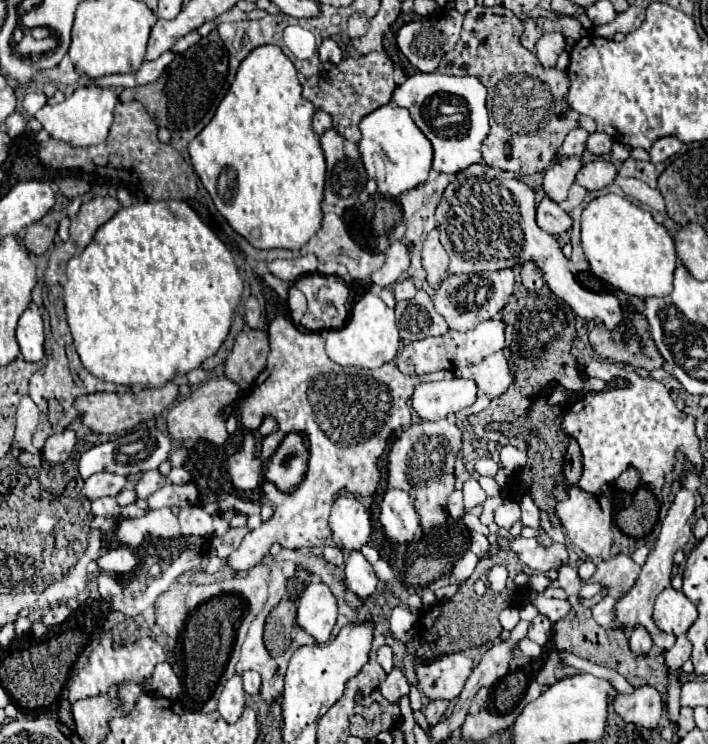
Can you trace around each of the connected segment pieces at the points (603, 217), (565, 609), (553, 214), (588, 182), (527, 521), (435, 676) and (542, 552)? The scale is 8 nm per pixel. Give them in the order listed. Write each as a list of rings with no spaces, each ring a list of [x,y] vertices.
[[[615,193],[601,195],[587,203],[581,213],[581,247],[590,271],[629,297],[663,297],[671,293],[677,253],[669,231],[649,211]]]
[[[539,593],[533,603],[537,605],[539,613],[547,615],[553,623],[559,621],[559,619],[563,619],[563,617],[569,613],[569,609],[571,609],[569,601],[565,601],[565,599],[549,599],[549,597],[545,597],[543,593]]]
[[[543,197],[543,201],[537,205],[537,225],[551,233],[551,235],[559,235],[567,229],[571,229],[571,217],[551,199]]]
[[[597,157],[595,161],[583,163],[583,167],[577,173],[577,183],[587,187],[589,191],[595,191],[605,185],[611,185],[615,177],[617,177],[615,165],[605,157]]]
[[[523,497],[521,499],[521,521],[523,521],[523,525],[529,525],[529,527],[533,527],[533,529],[537,529],[537,531],[543,531],[543,527],[541,527],[541,519],[539,519],[539,509],[537,509],[537,505],[533,503],[533,499],[531,497]]]
[[[417,653],[409,655],[417,673],[419,687],[429,699],[455,699],[459,697],[467,677],[473,671],[473,661],[463,653],[439,655],[431,661],[417,657]]]
[[[523,536],[517,537],[509,545],[519,559],[529,565],[535,571],[547,573],[555,567],[559,567],[559,563],[566,563],[569,561],[567,549],[564,545],[554,542],[551,547],[539,547],[539,543],[535,538],[525,538]]]

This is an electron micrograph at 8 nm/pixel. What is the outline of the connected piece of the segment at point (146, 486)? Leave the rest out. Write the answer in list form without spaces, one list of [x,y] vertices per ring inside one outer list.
[[[155,469],[155,471],[145,471],[139,479],[139,483],[135,485],[135,493],[137,499],[147,499],[149,495],[153,495],[157,489],[161,489],[167,483],[167,479]]]

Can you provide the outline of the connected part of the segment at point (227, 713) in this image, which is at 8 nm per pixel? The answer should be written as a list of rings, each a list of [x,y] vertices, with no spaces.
[[[235,675],[227,681],[219,697],[219,713],[227,723],[235,723],[243,715],[243,709],[245,709],[245,691],[243,691],[241,677]]]

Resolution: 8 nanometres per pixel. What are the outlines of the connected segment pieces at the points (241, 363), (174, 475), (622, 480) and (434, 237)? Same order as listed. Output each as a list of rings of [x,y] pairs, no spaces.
[[[243,329],[235,337],[235,345],[225,361],[225,377],[235,381],[241,389],[249,389],[255,377],[263,371],[269,355],[267,331]]]
[[[184,467],[173,468],[167,477],[174,484],[187,483],[191,480],[190,473]]]
[[[629,469],[625,475],[619,477],[619,481],[615,481],[615,485],[621,489],[621,491],[627,491],[627,493],[633,493],[637,487],[639,487],[641,479],[639,479],[639,471],[635,469]]]
[[[433,229],[423,243],[423,269],[427,271],[427,281],[431,287],[437,287],[441,279],[447,277],[449,255],[439,243],[439,229]]]

